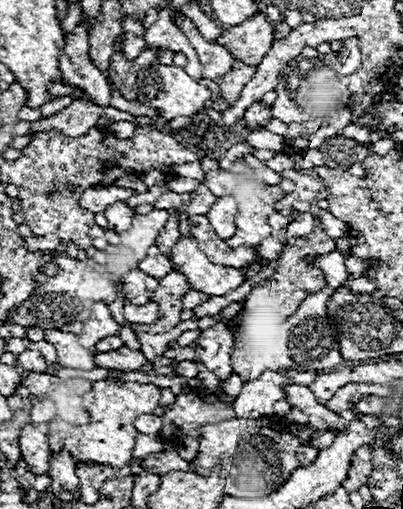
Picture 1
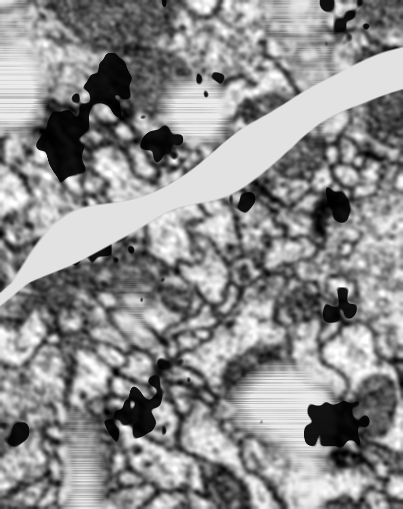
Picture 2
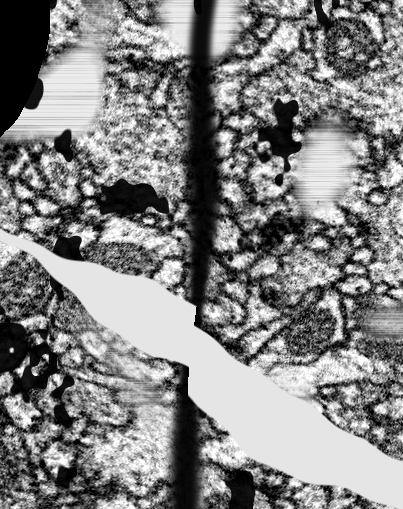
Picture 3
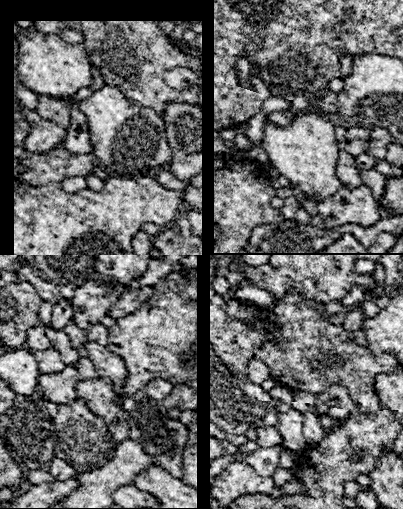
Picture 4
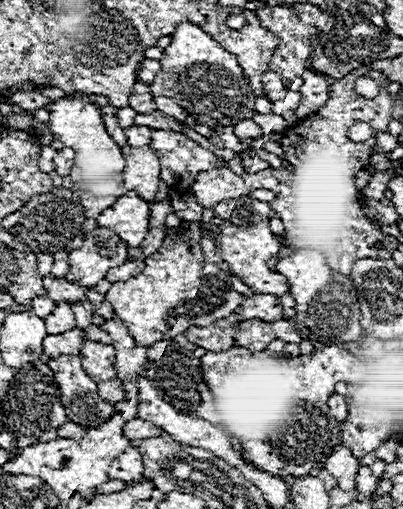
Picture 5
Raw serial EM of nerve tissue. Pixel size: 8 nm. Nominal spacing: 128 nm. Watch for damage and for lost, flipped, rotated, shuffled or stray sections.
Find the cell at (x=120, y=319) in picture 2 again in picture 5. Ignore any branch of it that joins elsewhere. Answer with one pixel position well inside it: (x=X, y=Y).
(x=60, y=290)

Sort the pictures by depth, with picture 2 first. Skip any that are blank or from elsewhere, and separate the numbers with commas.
2, 5, 4, 1, 3

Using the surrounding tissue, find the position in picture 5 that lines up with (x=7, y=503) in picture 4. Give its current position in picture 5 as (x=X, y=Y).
(x=9, y=470)

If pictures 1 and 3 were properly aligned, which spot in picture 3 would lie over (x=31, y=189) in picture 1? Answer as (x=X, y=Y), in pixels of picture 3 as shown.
(x=109, y=148)

